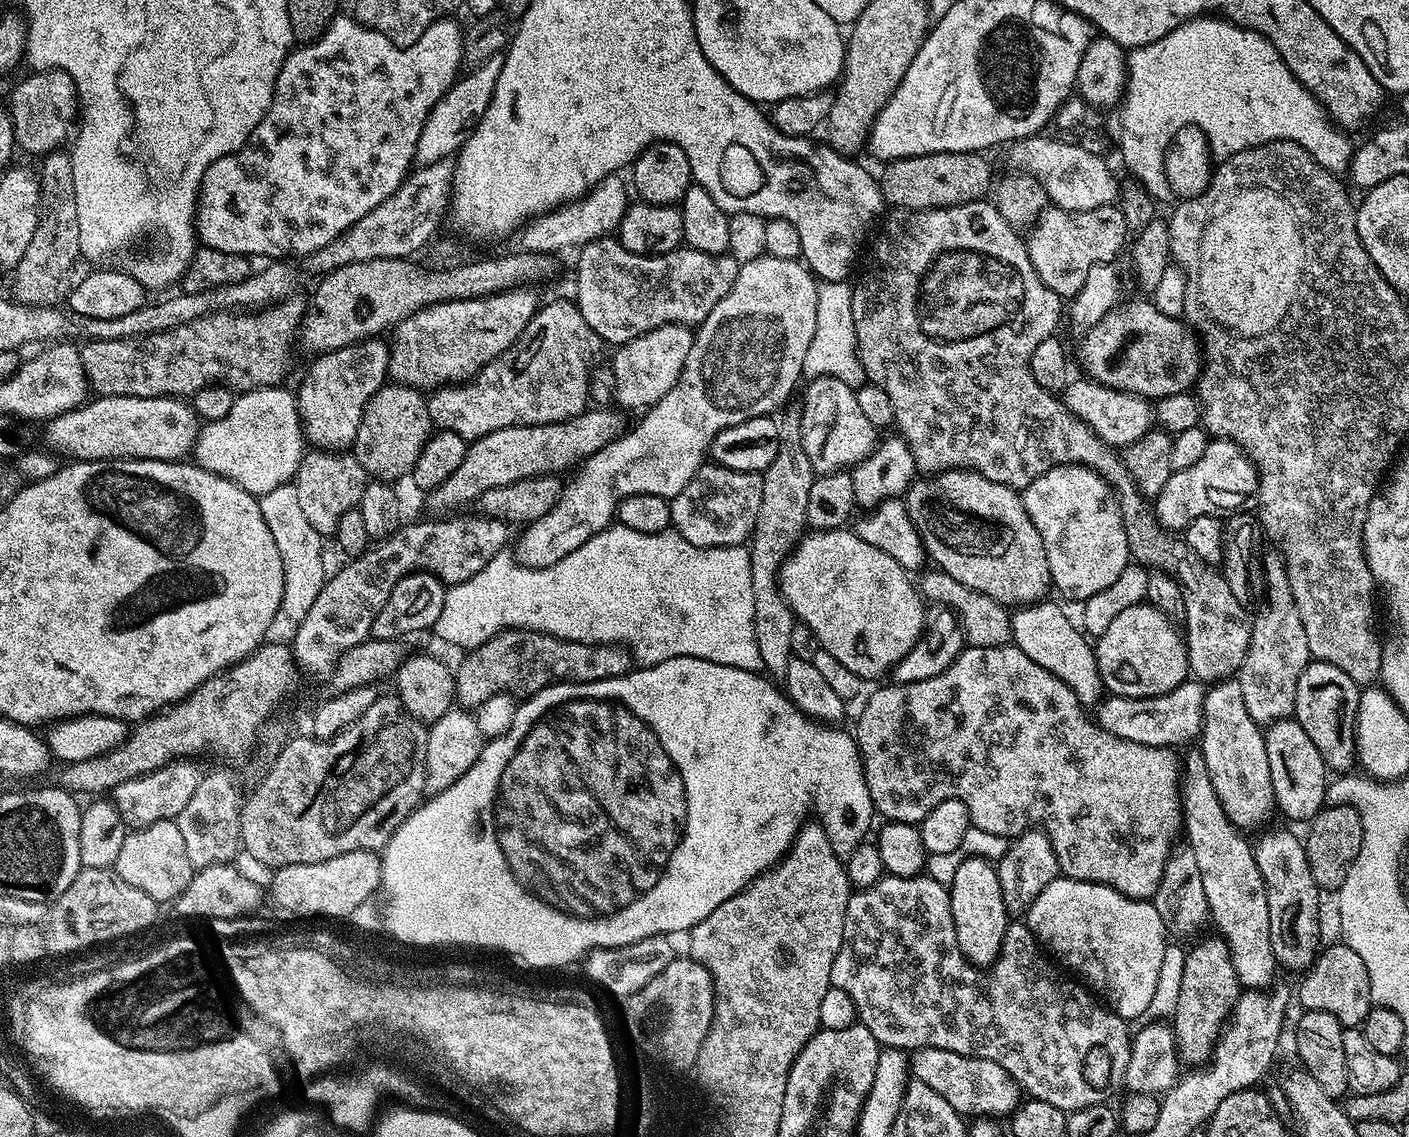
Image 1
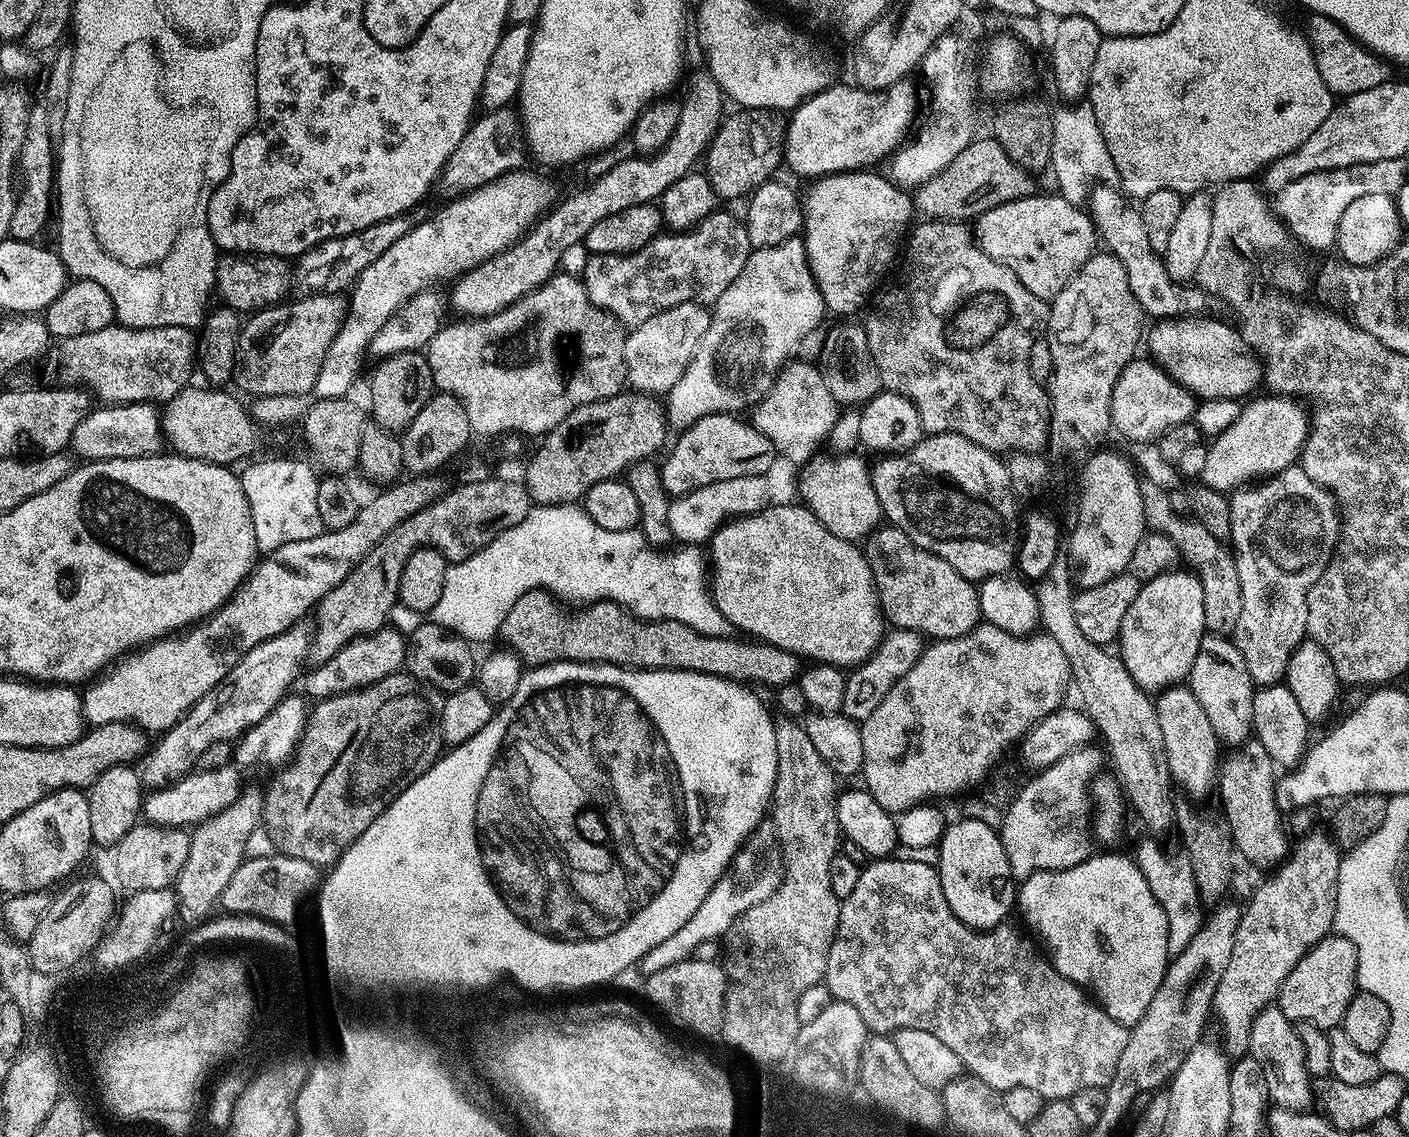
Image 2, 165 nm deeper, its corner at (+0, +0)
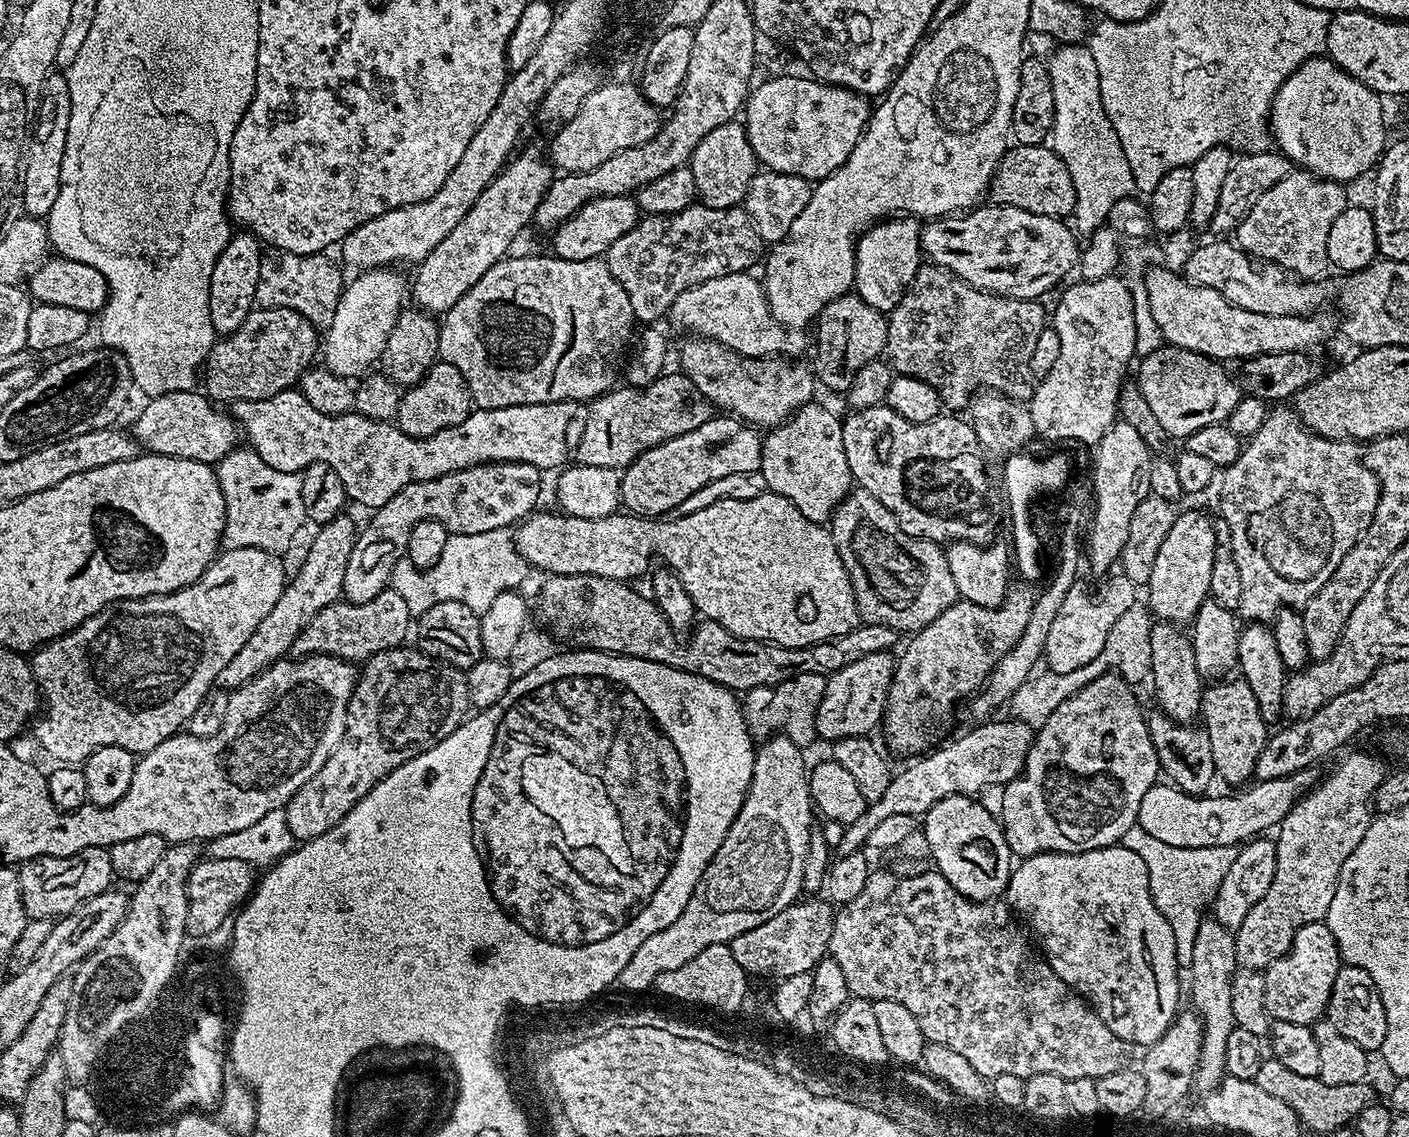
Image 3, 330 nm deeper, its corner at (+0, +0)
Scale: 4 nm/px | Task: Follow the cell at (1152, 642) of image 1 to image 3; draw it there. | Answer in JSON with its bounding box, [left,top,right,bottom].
[1146,511,1215,626]

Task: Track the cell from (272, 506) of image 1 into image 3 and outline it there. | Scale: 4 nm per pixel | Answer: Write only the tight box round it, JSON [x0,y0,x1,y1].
[215,446,306,554]

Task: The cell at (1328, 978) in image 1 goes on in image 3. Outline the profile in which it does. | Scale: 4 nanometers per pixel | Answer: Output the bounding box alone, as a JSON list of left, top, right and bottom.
[1263,923,1342,1025]

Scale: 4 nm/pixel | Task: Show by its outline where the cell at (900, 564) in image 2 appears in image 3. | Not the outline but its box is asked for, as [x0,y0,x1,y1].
[832,487,956,634]

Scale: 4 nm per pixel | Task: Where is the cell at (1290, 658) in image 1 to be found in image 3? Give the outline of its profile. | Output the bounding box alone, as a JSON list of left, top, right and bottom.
[1218,406,1380,622]

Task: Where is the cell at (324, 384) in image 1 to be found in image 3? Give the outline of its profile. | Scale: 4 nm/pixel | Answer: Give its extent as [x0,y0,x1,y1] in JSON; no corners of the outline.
[410,148,554,314]

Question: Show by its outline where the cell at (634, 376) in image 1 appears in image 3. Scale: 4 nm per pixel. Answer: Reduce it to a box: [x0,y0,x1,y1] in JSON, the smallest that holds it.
[670,272,805,358]

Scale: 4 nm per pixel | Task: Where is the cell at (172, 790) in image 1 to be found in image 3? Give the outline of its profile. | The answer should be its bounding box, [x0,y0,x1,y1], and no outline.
[218,514,358,690]

